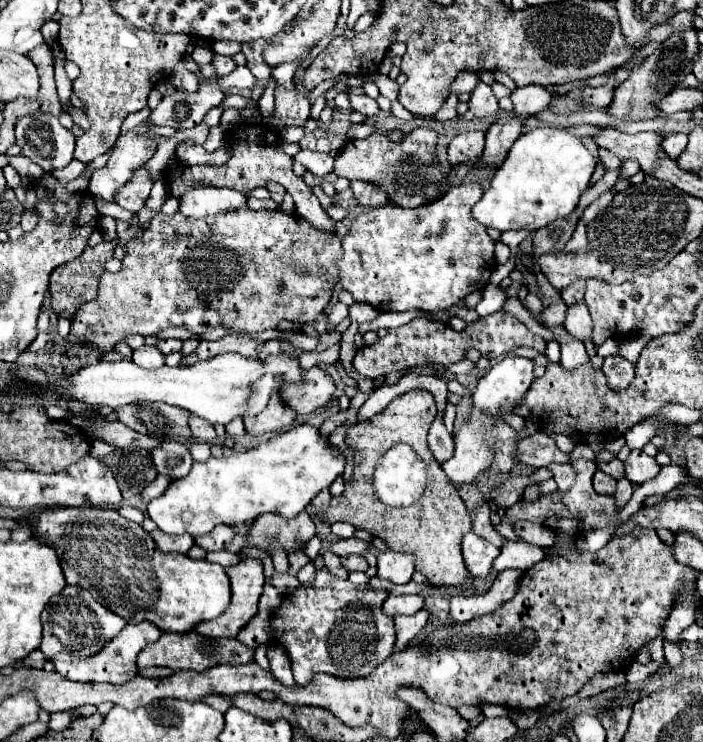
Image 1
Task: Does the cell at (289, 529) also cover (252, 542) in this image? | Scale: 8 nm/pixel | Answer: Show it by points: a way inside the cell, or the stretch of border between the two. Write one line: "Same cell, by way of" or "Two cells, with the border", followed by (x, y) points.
Same cell, by way of (256, 533)

